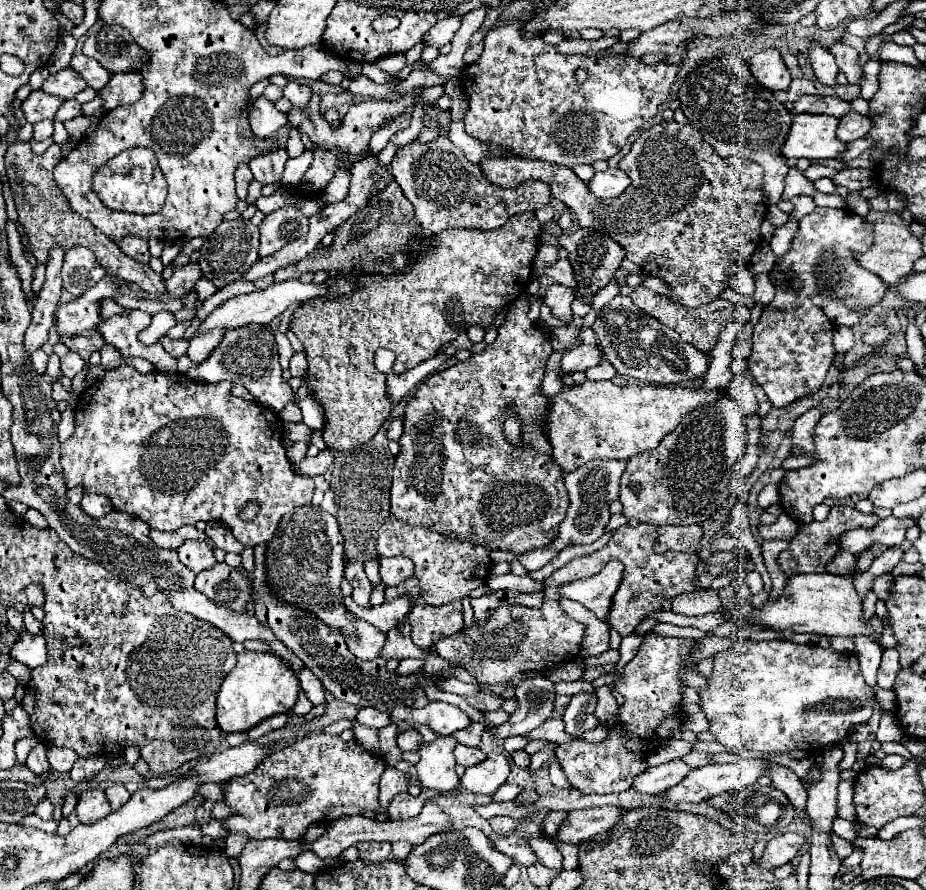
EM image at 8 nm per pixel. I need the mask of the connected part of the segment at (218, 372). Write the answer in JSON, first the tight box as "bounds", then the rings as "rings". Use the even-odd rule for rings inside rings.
{"bounds":[186,323,324,429],"rings":[[[252,323],[252,327],[236,327],[228,329],[222,337],[222,341],[214,347],[210,357],[202,361],[200,365],[192,365],[186,375],[200,383],[220,383],[220,381],[232,381],[244,385],[250,395],[264,407],[272,411],[282,411],[282,407],[292,401],[302,409],[302,421],[312,429],[324,427],[324,409],[318,401],[314,401],[310,395],[302,399],[300,403],[294,401],[294,393],[288,383],[282,379],[282,367],[278,363],[278,345],[272,335],[270,327],[260,327],[260,323]]]}

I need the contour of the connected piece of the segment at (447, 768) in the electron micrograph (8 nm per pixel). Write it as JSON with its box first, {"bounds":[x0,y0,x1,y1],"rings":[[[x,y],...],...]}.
{"bounds":[416,737,458,791],"rings":[[[438,737],[436,741],[424,745],[420,749],[420,761],[416,765],[416,771],[418,771],[418,781],[420,781],[420,787],[422,789],[432,789],[432,791],[452,791],[458,787],[458,775],[454,771],[454,751],[456,747],[456,741],[452,737]]]}

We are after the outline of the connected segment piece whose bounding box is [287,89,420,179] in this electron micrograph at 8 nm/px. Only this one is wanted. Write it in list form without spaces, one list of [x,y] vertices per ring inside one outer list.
[[[416,89],[414,93],[410,93],[406,97],[400,97],[396,101],[376,101],[374,99],[374,101],[366,101],[366,103],[356,103],[356,105],[350,107],[350,111],[346,113],[346,117],[344,117],[344,121],[342,121],[342,125],[338,129],[332,129],[328,125],[328,121],[322,117],[322,113],[320,113],[320,93],[312,95],[312,101],[306,107],[306,111],[300,109],[300,107],[292,107],[287,114],[287,118],[292,125],[300,125],[302,133],[306,133],[312,139],[314,147],[316,147],[314,149],[314,161],[312,161],[310,169],[328,169],[330,179],[332,179],[332,175],[336,171],[336,159],[338,159],[338,155],[344,153],[344,155],[350,157],[350,161],[360,159],[368,151],[370,135],[376,129],[380,129],[382,125],[386,125],[388,121],[392,121],[396,115],[404,113],[404,109],[414,101],[414,97],[418,95],[418,91],[420,89]]]

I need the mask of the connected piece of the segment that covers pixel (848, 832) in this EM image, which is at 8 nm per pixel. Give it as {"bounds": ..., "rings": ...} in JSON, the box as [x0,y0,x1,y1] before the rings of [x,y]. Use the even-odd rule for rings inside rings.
{"bounds":[832,817,857,842],"rings":[[[839,817],[834,820],[832,831],[849,842],[853,842],[857,836],[855,824]]]}

